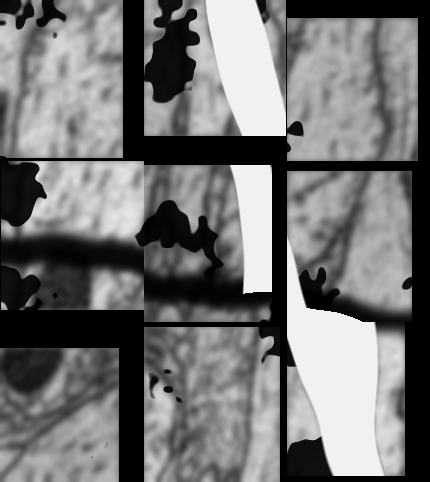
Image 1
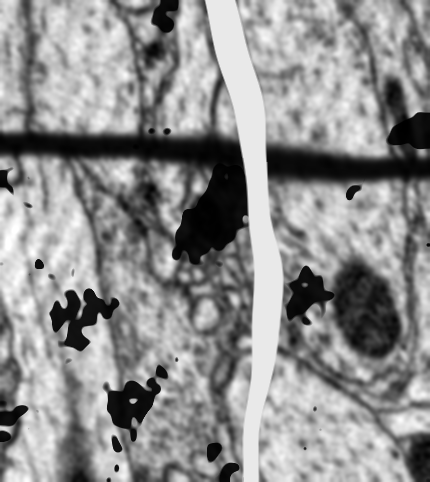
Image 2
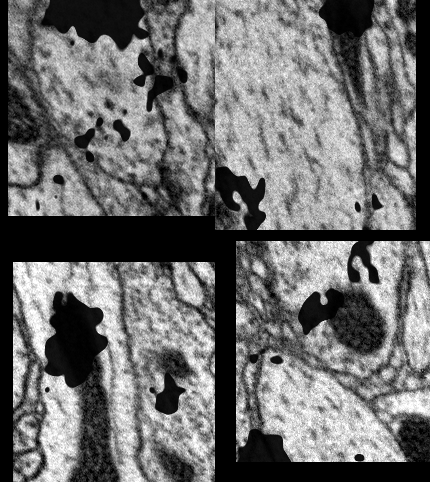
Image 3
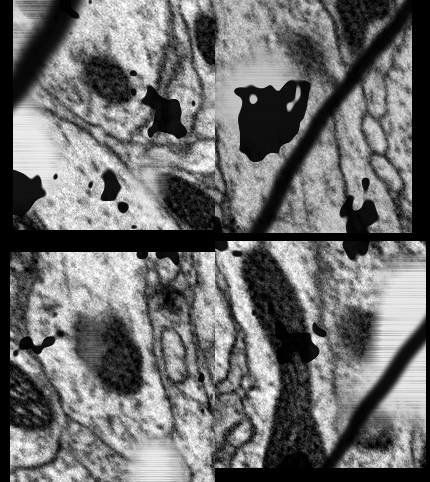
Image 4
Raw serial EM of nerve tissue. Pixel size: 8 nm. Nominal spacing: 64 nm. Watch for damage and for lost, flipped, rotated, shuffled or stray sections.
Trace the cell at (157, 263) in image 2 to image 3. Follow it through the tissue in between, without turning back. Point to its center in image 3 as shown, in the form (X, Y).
(191, 289)

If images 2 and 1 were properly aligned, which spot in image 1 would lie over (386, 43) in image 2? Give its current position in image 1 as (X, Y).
(14, 44)

